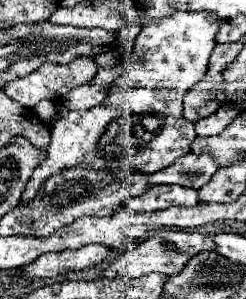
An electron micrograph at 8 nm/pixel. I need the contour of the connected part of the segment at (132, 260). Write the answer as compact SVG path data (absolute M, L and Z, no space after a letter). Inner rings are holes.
M158 230L154 236L150 236L148 240L144 240L138 246L132 246L126 254L122 254L120 258L116 258L116 262L112 262L108 268L104 268L98 276L98 280L104 278L118 278L118 276L130 276L130 278L140 278L152 272L160 272L166 276L178 274L184 264L190 260L190 256L204 252L204 250L214 250L212 248L212 240L208 240L206 234L198 234L198 232L186 232L186 230Z

